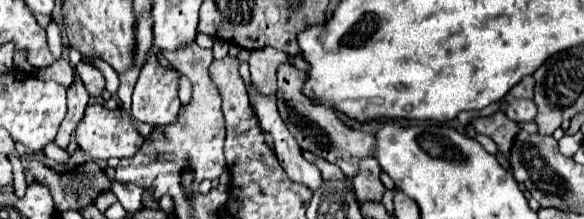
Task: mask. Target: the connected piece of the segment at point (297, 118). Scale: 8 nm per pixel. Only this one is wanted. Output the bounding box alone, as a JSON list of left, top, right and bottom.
[278,63,374,177]

